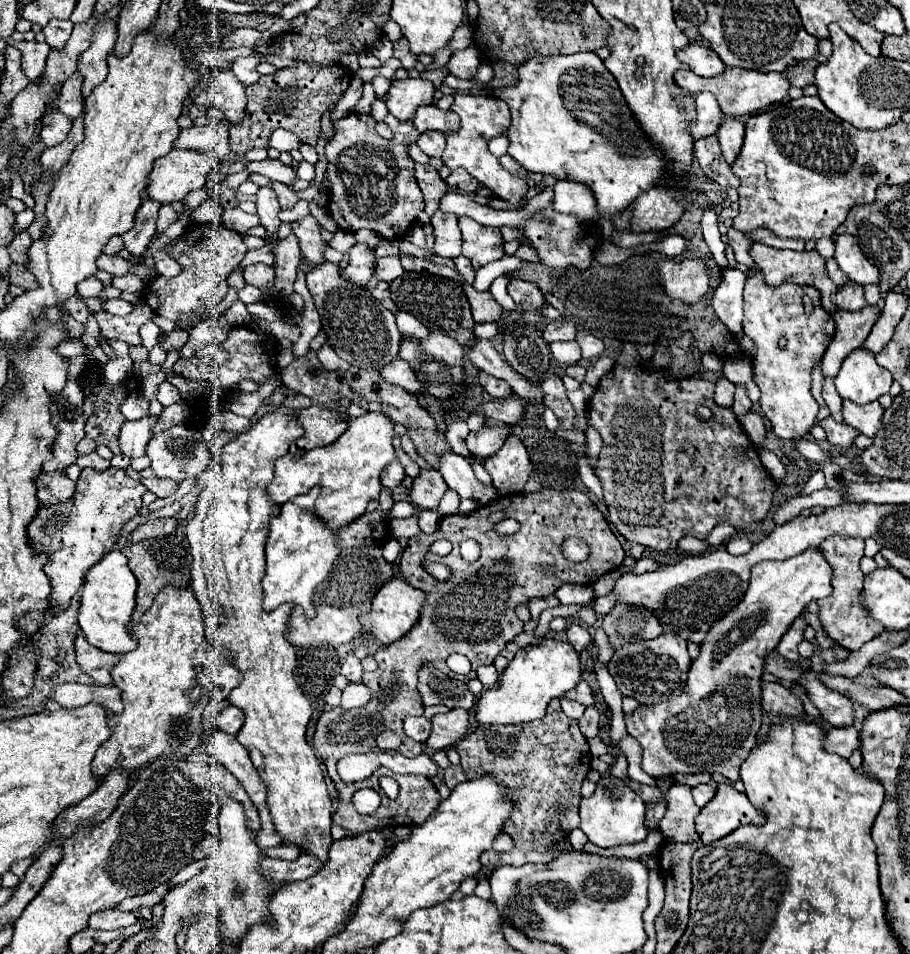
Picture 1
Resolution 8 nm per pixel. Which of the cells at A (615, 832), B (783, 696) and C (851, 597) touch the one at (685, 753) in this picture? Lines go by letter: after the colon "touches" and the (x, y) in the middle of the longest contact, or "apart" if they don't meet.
A: apart
B: touches (760, 697)
C: touches (831, 574)

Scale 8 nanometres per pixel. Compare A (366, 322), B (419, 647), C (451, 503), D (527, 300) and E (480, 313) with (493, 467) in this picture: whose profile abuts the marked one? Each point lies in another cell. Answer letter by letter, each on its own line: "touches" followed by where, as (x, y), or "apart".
A: apart
B: touches (510, 494)
C: apart
D: apart
E: apart

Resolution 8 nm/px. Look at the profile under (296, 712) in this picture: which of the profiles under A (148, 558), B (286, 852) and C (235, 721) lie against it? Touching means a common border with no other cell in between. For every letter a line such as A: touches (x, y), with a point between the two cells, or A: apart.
A: touches (187, 539)
B: touches (294, 844)
C: touches (242, 714)

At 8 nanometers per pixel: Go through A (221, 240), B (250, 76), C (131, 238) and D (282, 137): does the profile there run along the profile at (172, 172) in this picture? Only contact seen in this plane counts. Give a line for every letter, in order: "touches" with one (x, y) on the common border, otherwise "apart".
A: apart
B: apart
C: touches (153, 200)
D: apart

